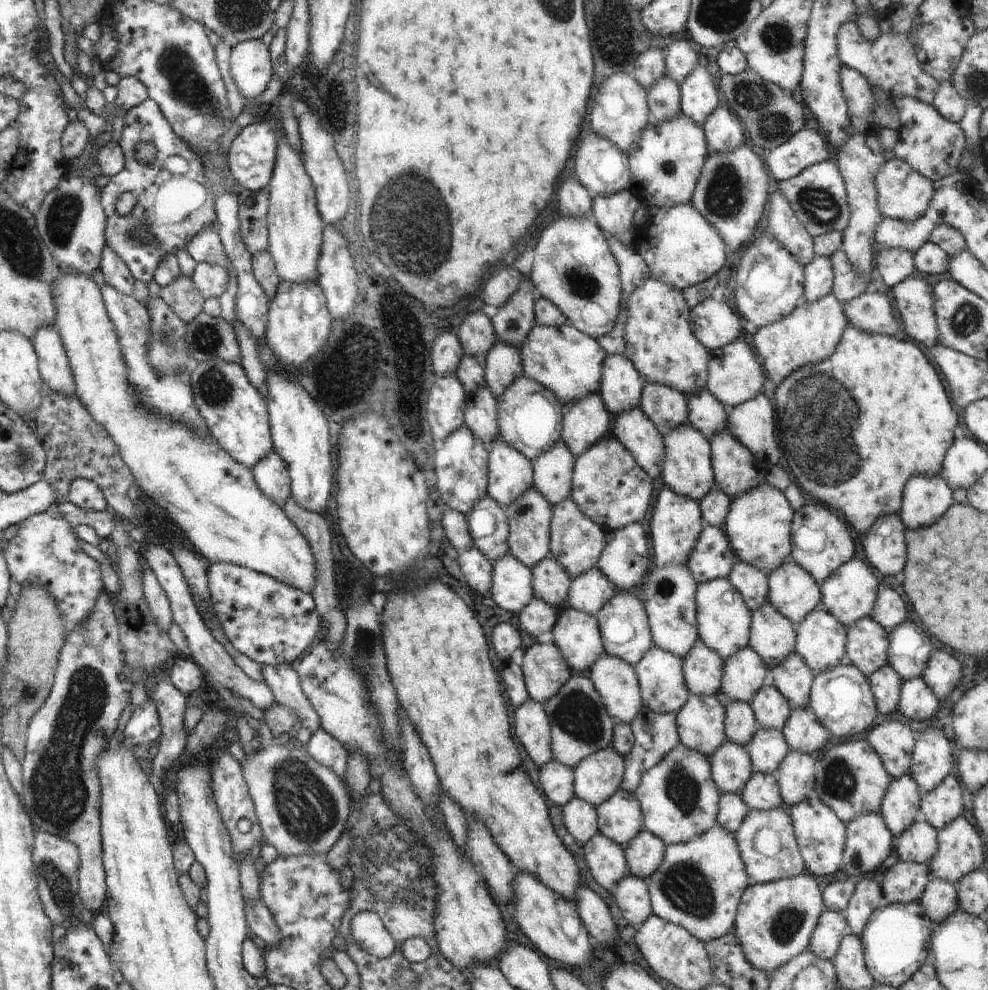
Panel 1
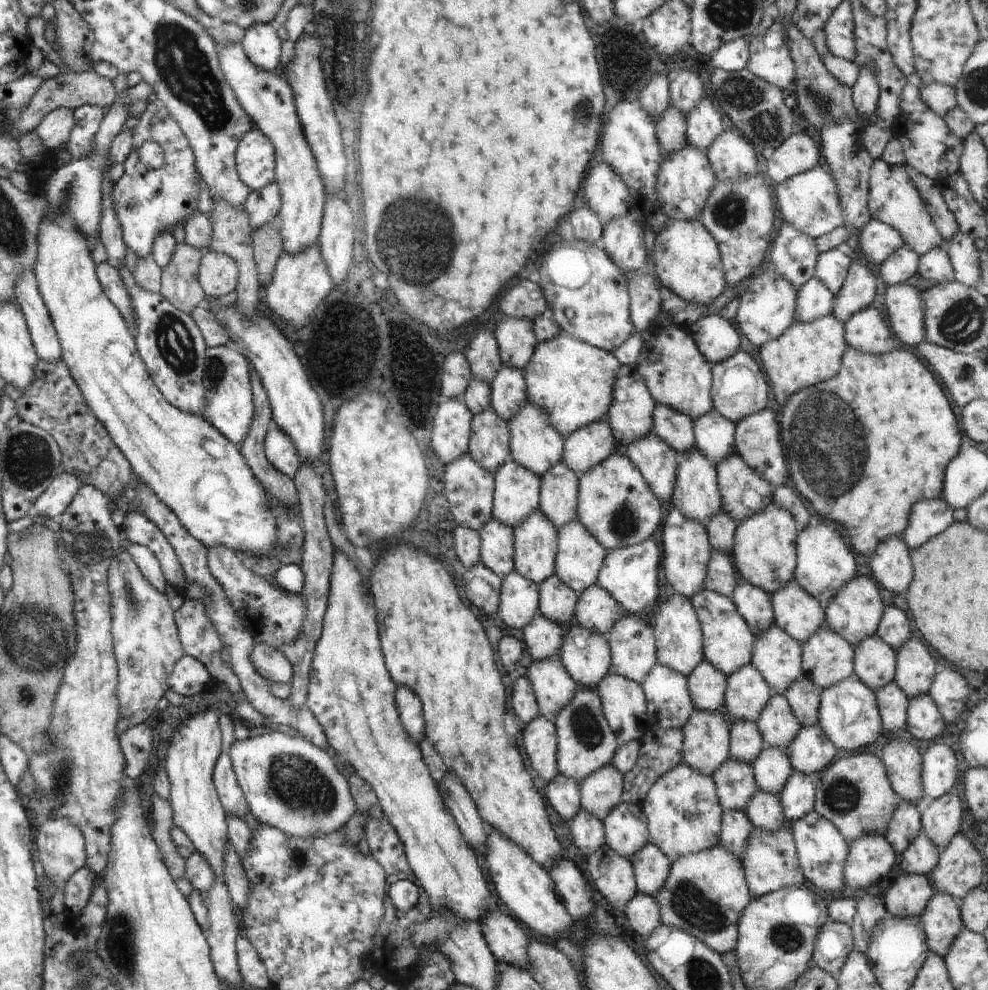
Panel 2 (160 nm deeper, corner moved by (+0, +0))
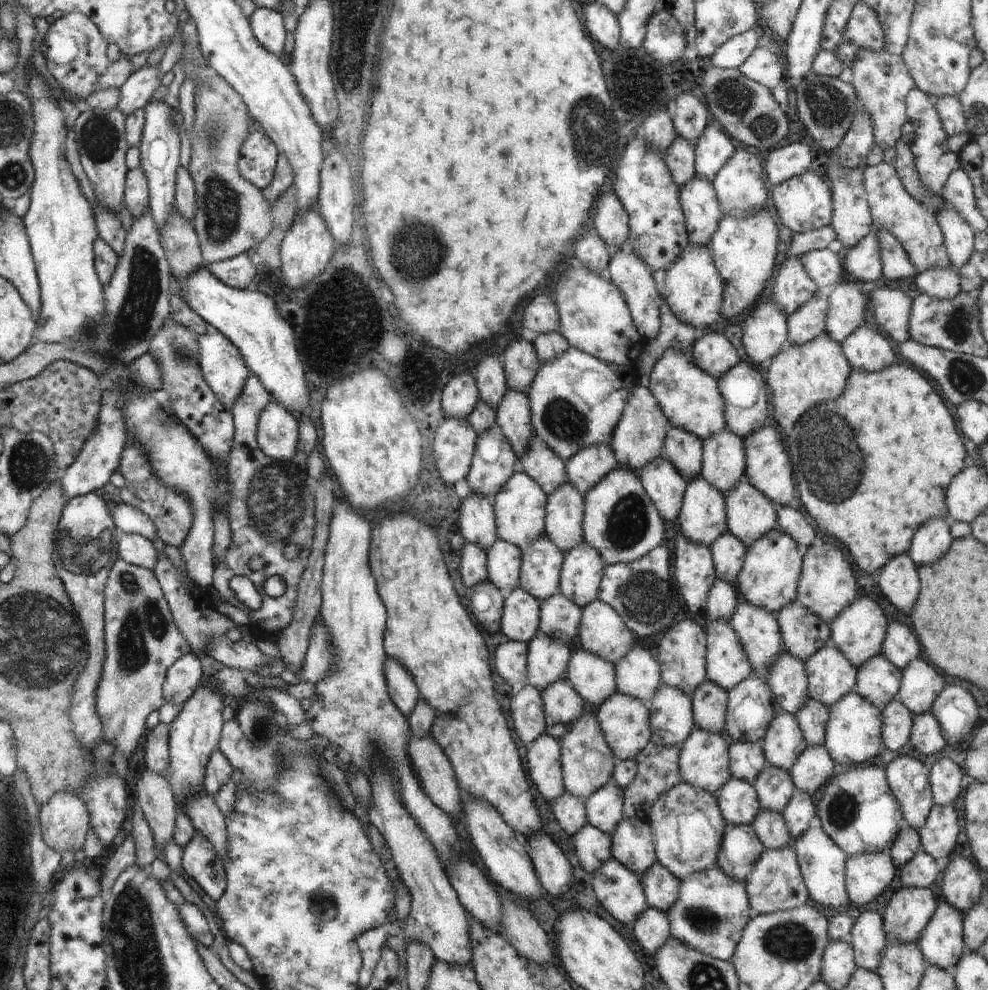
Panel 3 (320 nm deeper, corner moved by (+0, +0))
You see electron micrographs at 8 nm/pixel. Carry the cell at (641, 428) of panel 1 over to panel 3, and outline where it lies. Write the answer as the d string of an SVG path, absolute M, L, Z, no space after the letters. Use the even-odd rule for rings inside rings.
M661 456L636 472L648 499L662 520L675 523L687 482L670 462Z

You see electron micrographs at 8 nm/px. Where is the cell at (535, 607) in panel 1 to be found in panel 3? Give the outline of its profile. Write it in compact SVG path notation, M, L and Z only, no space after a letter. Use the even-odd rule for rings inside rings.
M537 632L526 644L527 685L542 691L551 683L565 680L572 651L563 641Z

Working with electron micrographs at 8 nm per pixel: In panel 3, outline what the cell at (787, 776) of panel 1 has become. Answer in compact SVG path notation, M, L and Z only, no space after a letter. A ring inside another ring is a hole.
M795 790L794 796L787 801L785 808L780 812L791 841L809 828L809 820L816 811L809 796L810 794Z

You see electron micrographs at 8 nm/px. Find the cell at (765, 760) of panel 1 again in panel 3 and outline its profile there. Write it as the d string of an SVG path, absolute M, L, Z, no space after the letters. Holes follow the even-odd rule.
M769 764L755 777L752 787L755 789L760 808L779 814L797 790L788 772Z

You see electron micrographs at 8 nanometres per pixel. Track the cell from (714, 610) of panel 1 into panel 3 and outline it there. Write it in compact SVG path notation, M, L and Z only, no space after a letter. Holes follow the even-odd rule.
M706 622L703 630L706 638L706 680L727 692L738 682L749 677L752 668L729 623Z

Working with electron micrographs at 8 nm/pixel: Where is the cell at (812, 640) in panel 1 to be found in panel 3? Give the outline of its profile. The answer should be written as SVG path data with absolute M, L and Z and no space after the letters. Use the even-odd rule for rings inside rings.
M830 640L806 660L804 671L808 698L827 708L853 692L856 683L855 667Z

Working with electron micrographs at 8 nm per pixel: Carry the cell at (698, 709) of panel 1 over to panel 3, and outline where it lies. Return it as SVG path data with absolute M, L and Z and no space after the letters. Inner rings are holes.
M693 727L687 738L678 748L680 780L689 786L700 788L708 793L715 794L730 777L728 771L728 746L719 733L710 733Z

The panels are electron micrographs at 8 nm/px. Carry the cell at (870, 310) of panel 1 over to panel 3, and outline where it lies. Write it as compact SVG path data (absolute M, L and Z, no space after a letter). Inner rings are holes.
M870 322L857 327L840 342L851 369L880 371L897 362L895 348Z

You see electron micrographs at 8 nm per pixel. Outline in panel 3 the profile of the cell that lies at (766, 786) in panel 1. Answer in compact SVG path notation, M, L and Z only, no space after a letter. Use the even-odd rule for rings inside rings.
M760 808L750 826L757 840L765 849L791 846L791 838L779 813L772 813Z

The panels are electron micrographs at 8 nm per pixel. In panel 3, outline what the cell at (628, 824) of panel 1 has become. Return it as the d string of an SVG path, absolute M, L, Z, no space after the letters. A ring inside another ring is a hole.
M637 817L623 818L609 835L612 858L635 876L642 875L656 862L651 829L647 821Z

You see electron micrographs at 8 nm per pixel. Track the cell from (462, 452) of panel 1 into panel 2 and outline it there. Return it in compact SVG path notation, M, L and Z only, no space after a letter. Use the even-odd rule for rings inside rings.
M467 453L443 467L443 493L449 503L449 512L460 527L477 532L490 516L494 482L492 474L485 472Z

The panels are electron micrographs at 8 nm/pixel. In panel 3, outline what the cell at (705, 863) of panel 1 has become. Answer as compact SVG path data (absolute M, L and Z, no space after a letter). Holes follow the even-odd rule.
M715 864L704 871L689 875L679 880L677 900L666 910L670 936L681 941L685 946L704 955L722 961L731 960L735 945L741 936L747 921L755 914L749 906L744 884L729 878Z

